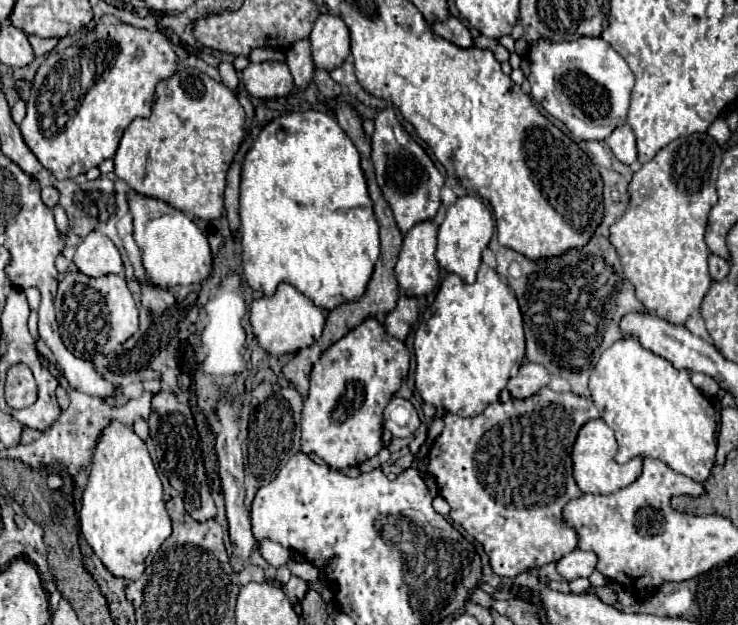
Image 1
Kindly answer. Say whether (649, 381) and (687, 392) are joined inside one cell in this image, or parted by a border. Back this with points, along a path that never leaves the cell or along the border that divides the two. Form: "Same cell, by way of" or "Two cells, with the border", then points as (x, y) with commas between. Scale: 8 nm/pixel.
Same cell, by way of (688, 399)

